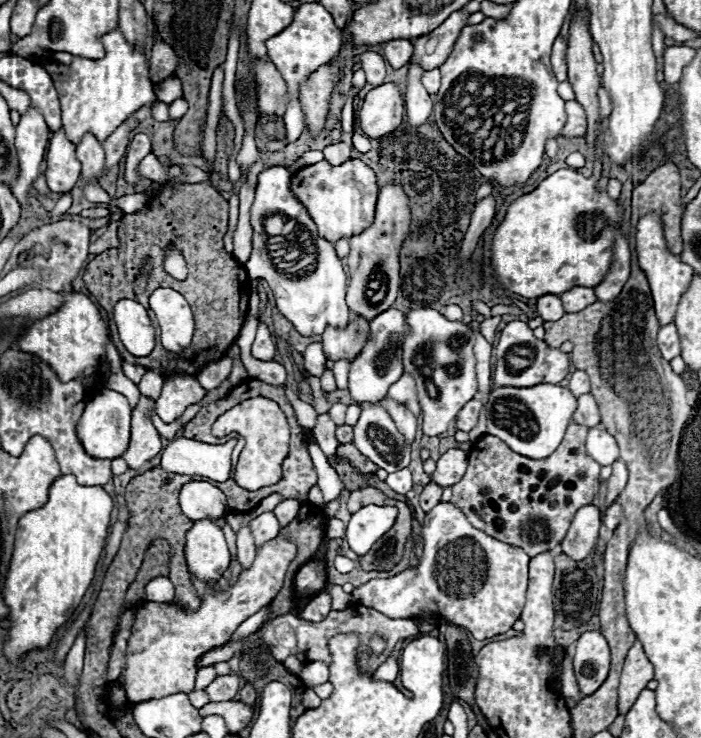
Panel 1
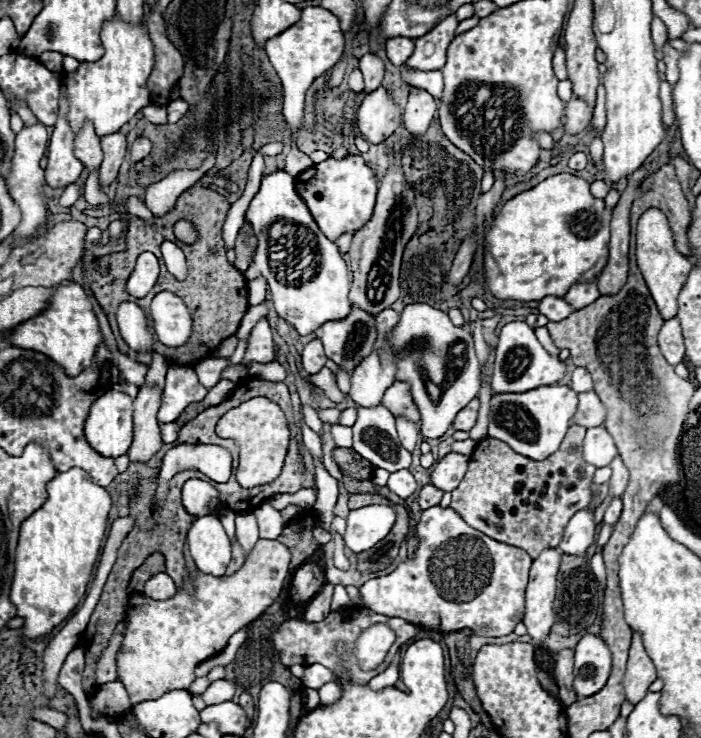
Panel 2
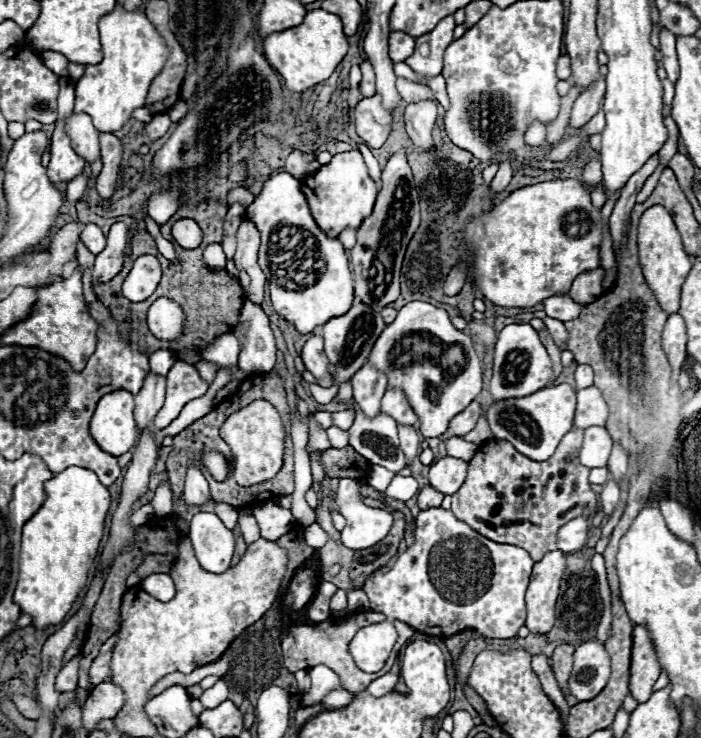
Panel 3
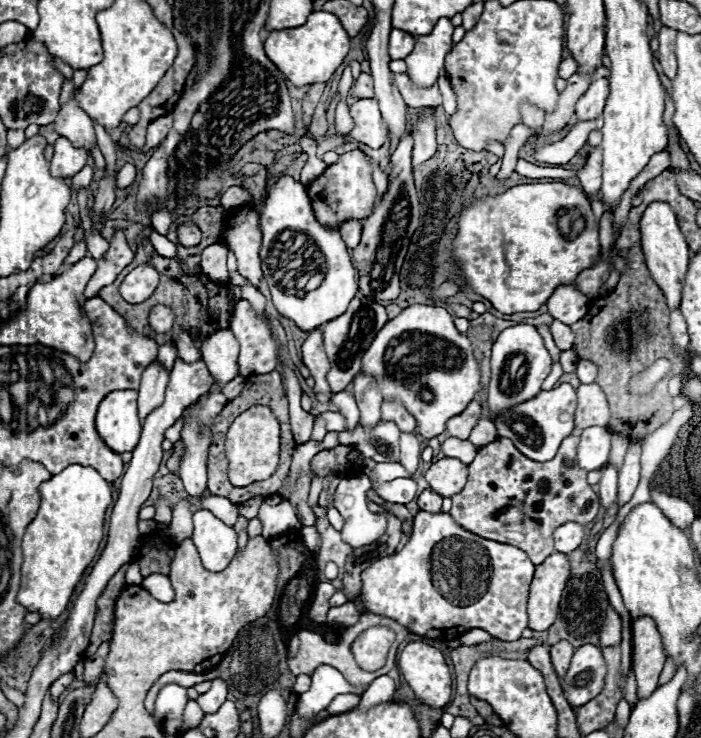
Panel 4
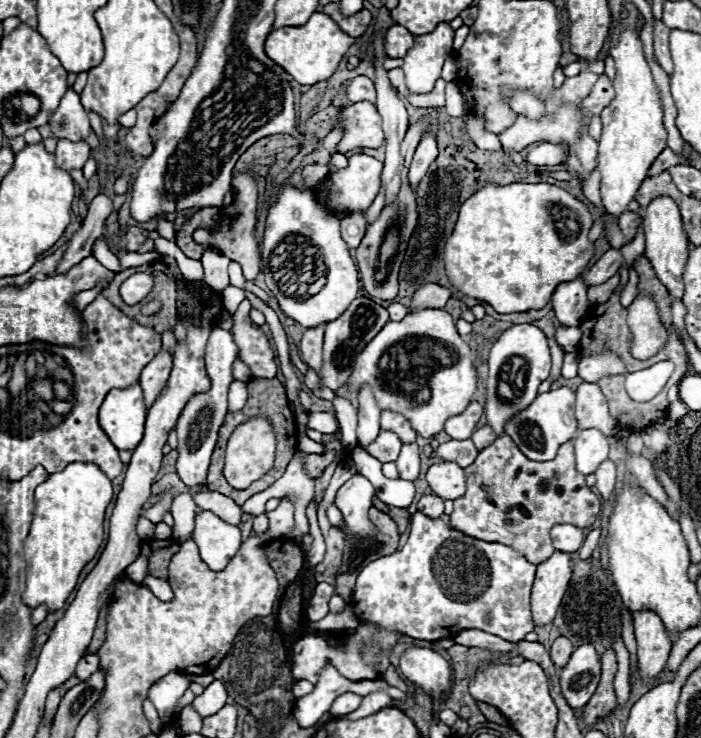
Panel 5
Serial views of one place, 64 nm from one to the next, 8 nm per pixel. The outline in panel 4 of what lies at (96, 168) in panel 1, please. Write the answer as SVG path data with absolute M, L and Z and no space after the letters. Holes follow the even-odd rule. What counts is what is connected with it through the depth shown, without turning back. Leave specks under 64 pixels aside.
M70 98L60 112L56 114L56 120L52 122L54 130L58 136L68 138L76 148L86 148L90 150L92 144L96 142L94 128L90 116L76 104L74 98Z

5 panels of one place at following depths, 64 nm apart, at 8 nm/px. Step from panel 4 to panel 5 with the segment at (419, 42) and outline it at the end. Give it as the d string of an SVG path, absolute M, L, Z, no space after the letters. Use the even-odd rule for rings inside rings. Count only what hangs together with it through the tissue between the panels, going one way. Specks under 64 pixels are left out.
M440 22L436 30L420 34L404 56L404 78L412 94L426 94L440 78L440 70L452 52L454 32L448 22Z

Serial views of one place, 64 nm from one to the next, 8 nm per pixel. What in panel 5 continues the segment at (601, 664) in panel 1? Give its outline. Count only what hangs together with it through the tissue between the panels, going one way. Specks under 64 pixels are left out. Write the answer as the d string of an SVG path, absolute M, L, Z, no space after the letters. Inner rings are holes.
M590 644L578 646L560 670L562 696L570 708L584 708L600 682L600 658Z

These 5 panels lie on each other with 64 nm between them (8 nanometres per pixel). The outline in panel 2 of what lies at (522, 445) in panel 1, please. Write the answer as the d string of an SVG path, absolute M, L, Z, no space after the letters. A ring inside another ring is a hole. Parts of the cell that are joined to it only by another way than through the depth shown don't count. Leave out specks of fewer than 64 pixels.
M542 386L522 394L496 394L490 400L488 436L510 444L510 448L522 456L546 460L558 450L558 444L572 426L576 404L576 392L570 386Z

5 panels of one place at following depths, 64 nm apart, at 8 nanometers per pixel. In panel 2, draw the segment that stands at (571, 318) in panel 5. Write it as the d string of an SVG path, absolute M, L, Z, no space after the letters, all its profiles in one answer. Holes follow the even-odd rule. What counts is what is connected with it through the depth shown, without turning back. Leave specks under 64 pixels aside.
M546 296L546 298L542 298L538 310L540 310L540 314L548 316L552 322L564 320L572 312L576 312L576 308L572 308L564 298L558 298L558 296Z

